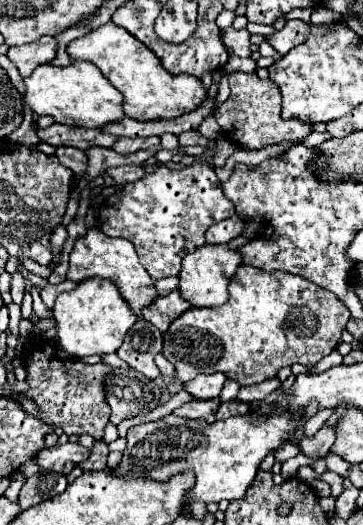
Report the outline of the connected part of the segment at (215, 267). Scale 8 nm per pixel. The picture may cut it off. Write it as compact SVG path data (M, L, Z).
M203 244L195 252L183 258L183 270L179 274L179 290L193 306L221 306L227 300L227 286L241 266L239 250L231 250L227 244Z

